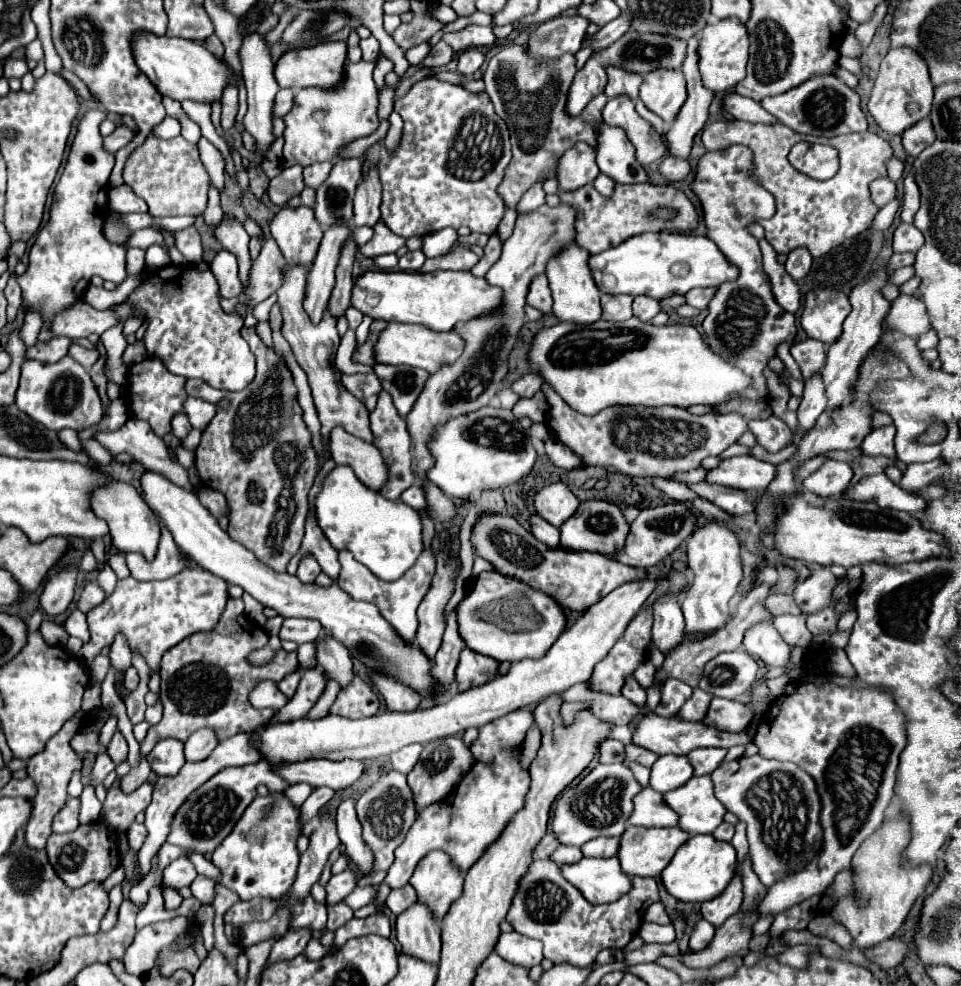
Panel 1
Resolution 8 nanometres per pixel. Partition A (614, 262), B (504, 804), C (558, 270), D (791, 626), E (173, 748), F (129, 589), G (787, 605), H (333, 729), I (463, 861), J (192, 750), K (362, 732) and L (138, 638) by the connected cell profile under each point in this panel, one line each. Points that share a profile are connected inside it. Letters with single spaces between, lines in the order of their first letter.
A
B I
C
D
E
F L
G
H K
J

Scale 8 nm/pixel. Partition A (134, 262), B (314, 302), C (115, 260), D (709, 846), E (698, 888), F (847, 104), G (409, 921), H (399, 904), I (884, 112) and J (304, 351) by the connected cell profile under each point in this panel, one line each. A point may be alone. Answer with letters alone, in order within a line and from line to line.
A
B
C
D E
F
G
H
I
J

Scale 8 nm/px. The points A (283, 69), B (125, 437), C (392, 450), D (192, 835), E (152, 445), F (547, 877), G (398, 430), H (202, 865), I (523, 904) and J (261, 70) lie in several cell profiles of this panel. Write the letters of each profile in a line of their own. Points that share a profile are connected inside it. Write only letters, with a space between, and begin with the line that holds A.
A
B E
C G
D
F I
H
J

